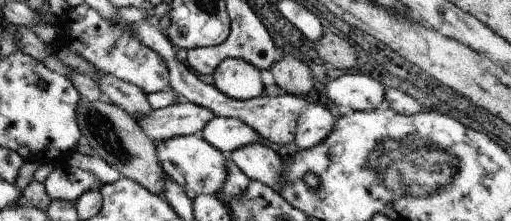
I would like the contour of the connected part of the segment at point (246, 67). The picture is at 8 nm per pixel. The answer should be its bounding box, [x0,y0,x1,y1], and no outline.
[213,59,262,100]

